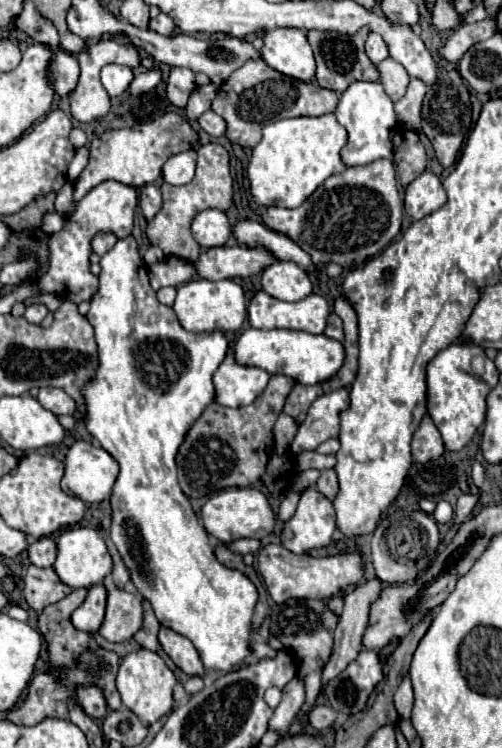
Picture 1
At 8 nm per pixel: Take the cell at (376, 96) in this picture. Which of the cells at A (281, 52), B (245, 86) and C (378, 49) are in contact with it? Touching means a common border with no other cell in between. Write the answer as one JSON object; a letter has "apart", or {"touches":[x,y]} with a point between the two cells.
{"A":"apart","B":{"touches":[337,102]},"C":"apart"}

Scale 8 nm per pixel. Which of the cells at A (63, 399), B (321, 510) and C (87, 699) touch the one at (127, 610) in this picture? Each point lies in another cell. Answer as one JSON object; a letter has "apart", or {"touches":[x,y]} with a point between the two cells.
{"A":"apart","B":"apart","C":"apart"}

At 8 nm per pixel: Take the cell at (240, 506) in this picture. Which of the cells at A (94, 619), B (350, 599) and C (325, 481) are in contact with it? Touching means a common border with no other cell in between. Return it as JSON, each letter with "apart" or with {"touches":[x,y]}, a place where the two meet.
{"A":"apart","B":"apart","C":"apart"}

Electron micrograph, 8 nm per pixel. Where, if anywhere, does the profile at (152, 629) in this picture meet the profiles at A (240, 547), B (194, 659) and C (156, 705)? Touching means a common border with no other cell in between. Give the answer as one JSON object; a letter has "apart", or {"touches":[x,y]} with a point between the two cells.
{"A":"apart","B":{"touches":[157,637]},"C":{"touches":[146,648]}}

